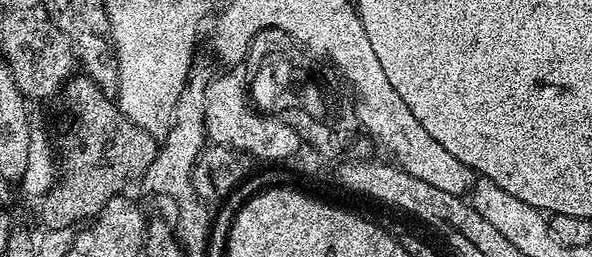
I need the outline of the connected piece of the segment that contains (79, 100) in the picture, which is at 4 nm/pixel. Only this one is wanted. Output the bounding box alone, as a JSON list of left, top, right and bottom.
[38,75,157,231]

